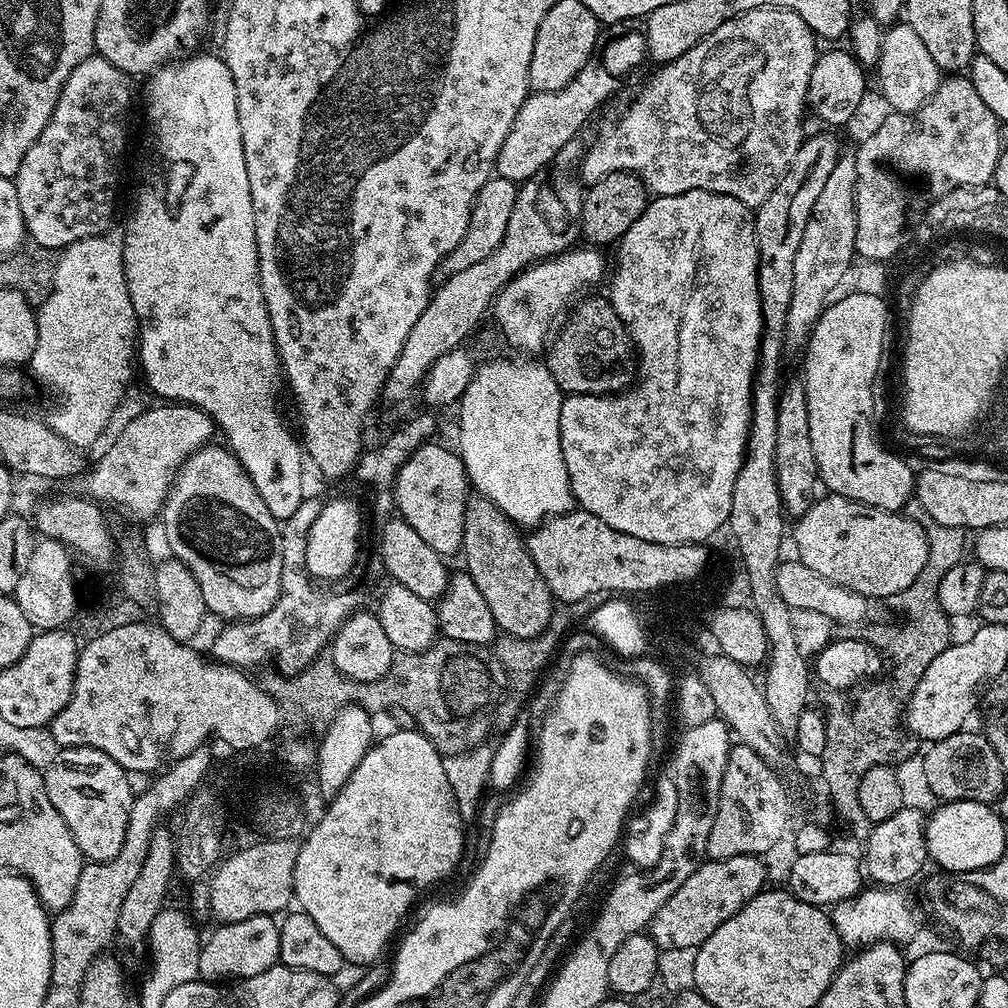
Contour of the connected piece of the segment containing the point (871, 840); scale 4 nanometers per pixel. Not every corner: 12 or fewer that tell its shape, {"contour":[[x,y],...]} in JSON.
{"contour":[[905,806],[872,825],[863,871],[905,886],[929,863],[925,813]]}

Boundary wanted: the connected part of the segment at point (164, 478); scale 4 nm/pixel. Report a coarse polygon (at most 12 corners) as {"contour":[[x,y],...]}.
{"contour":[[201,408],[138,413],[78,480],[136,520],[161,515],[184,459],[213,439]]}

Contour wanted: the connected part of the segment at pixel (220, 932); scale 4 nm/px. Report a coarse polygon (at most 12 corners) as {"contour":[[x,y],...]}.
{"contour":[[221,923],[201,943],[199,979],[248,980],[280,958],[280,925]]}

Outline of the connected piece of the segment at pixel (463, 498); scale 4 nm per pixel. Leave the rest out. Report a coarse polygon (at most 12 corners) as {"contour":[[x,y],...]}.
{"contour":[[423,444],[398,470],[396,508],[439,556],[463,546],[459,455]]}

